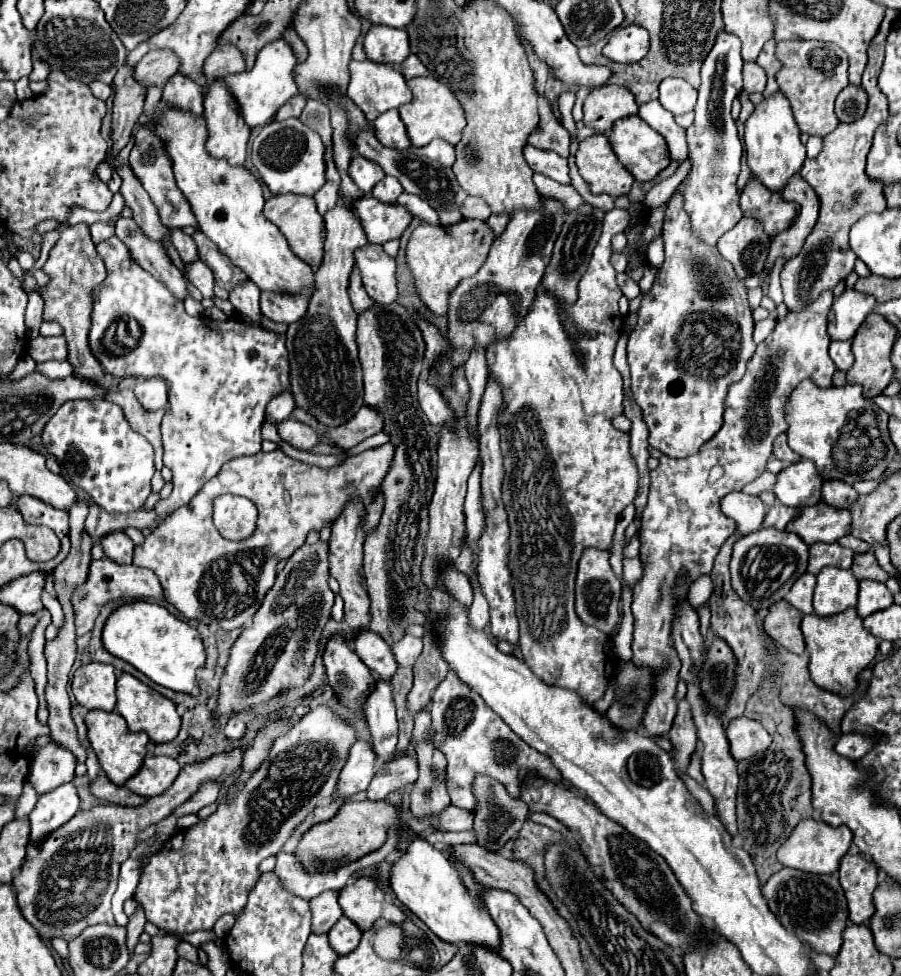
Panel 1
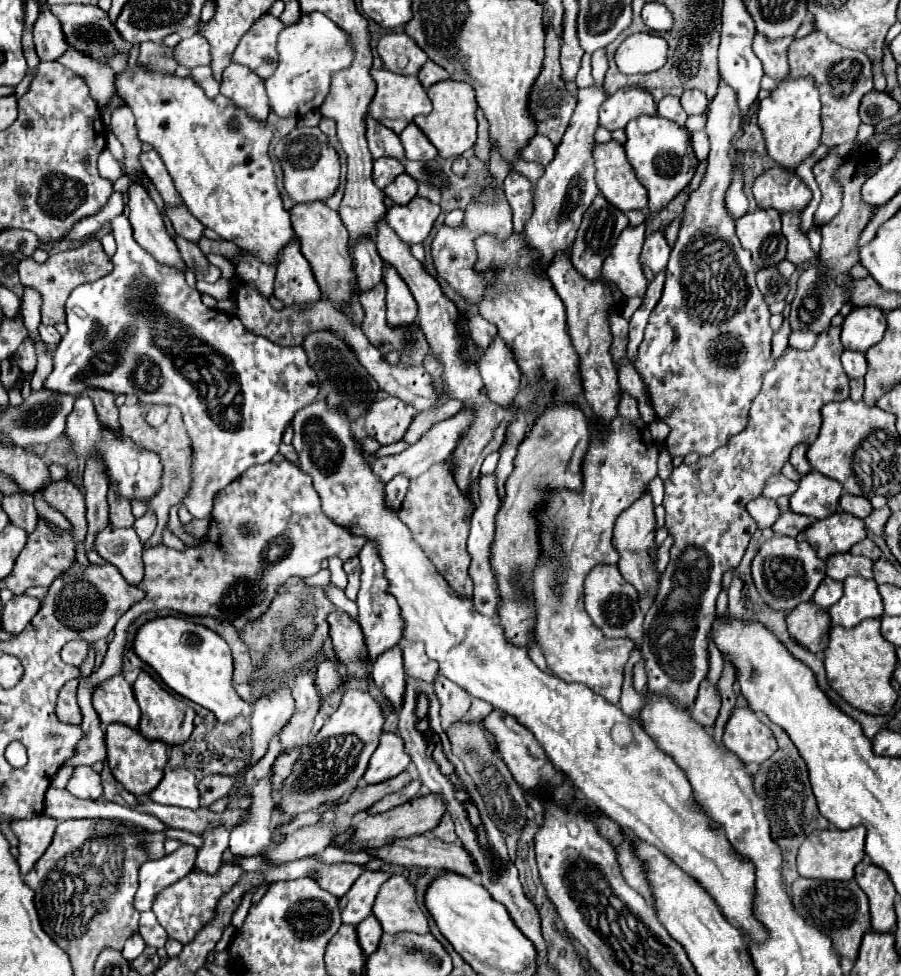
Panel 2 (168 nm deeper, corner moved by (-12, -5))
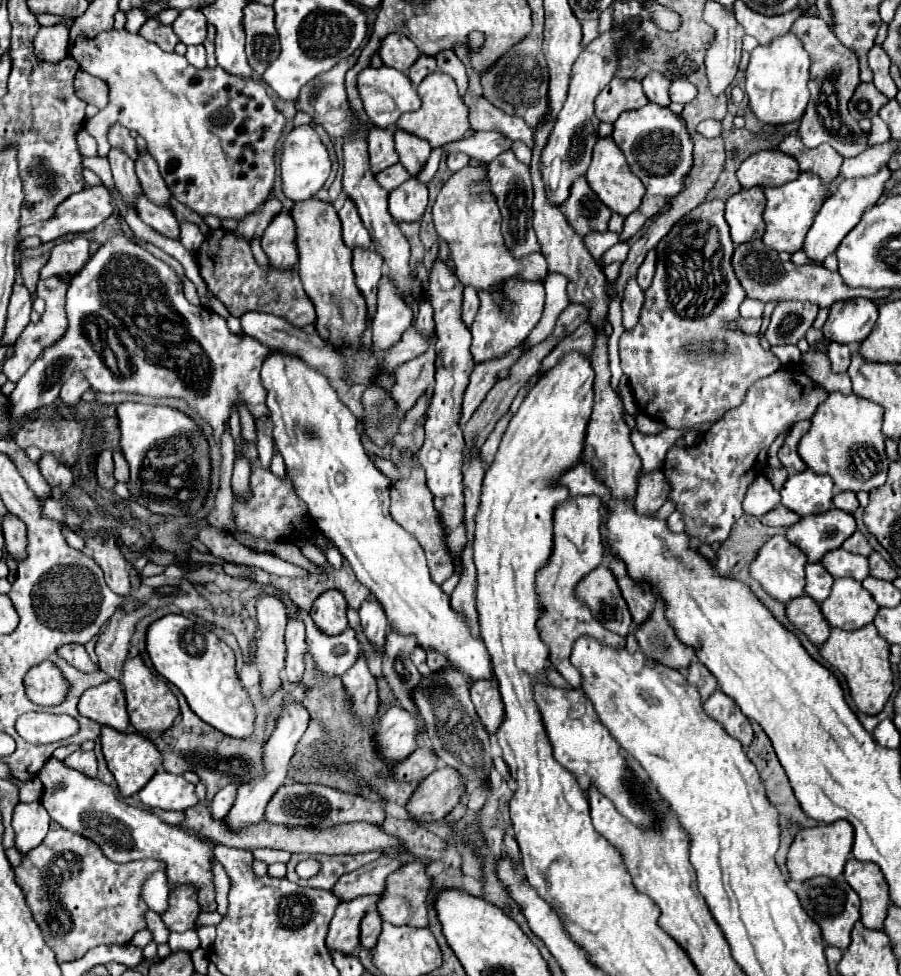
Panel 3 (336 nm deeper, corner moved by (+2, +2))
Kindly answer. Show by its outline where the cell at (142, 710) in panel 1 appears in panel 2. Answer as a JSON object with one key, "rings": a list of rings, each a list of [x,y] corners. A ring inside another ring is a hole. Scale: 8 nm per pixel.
{"rings":[[[141,672],[133,684],[133,692],[137,698],[137,704],[141,708],[141,722],[139,722],[139,732],[149,738],[149,740],[161,740],[169,746],[179,746],[183,742],[187,742],[187,738],[191,736],[195,724],[195,710],[183,702],[181,698],[169,694],[165,688],[161,688],[161,684],[157,684],[149,674]]]}

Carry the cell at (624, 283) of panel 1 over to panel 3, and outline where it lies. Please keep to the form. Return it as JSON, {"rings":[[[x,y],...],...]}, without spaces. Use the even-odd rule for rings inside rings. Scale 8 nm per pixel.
{"rings":[[[605,231],[605,233],[589,233],[589,237],[585,237],[585,245],[589,249],[589,253],[597,259],[601,257],[609,247],[613,247],[619,241],[617,233]]]}

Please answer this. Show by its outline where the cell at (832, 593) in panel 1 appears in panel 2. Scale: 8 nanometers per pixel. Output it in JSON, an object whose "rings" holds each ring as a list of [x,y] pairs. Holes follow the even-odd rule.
{"rings":[[[847,578],[843,582],[843,598],[839,598],[829,610],[831,624],[853,628],[865,618],[879,618],[883,614],[883,602],[877,592],[875,580]]]}

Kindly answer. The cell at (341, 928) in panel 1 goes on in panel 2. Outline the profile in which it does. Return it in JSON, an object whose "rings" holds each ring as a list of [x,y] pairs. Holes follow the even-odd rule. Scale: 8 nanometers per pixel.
{"rings":[[[367,916],[367,920],[363,920],[357,926],[357,940],[359,940],[359,946],[365,956],[369,956],[377,950],[381,934],[383,934],[383,930],[381,930],[381,924],[377,922],[375,916]]]}

